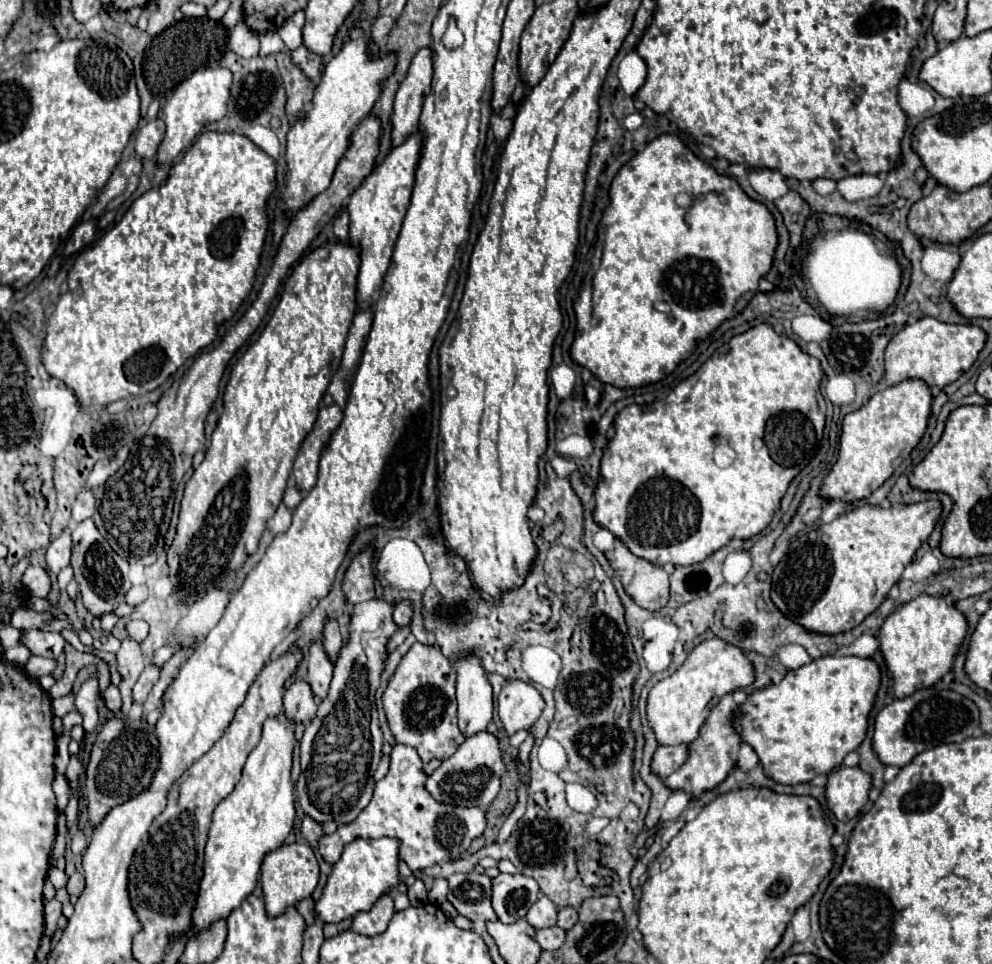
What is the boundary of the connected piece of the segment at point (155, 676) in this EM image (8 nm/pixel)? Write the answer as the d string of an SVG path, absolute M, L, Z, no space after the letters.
M149 662L145 666L143 674L139 676L137 684L133 686L133 700L135 700L135 704L143 704L145 702L145 698L151 692L153 684L159 680L159 674L161 674L161 666L155 666L153 662Z

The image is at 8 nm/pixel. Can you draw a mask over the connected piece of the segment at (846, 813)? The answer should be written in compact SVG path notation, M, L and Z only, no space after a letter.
M837 768L829 774L827 804L837 820L853 820L869 802L869 790L873 786L871 774L861 768Z

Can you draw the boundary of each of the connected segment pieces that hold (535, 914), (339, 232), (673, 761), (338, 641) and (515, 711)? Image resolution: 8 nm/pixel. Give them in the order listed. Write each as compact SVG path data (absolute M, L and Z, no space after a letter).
M539 896L539 900L535 902L535 906L531 906L531 910L527 912L525 920L535 930L555 926L555 922L557 922L557 906L547 896Z
M343 208L341 214L339 214L339 218L335 220L333 232L335 232L335 238L337 240L343 240L345 242L349 238L349 212L347 212L347 208Z
M679 744L679 746L659 746L651 764L651 770L659 774L661 778L667 778L667 774L673 774L683 762L689 758L689 746Z
M327 618L325 630L323 630L323 646L327 650L327 656L331 662L335 662L335 654L339 654L339 646L343 646L343 638L339 632L339 622L335 618Z
M509 680L499 694L499 718L509 736L517 730L529 730L543 708L545 702L539 690L523 680Z

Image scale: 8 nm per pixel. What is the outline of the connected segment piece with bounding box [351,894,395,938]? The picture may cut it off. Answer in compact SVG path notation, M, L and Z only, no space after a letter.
M385 894L383 898L379 898L379 902L369 910L369 912L359 912L355 918L353 918L353 924L351 924L351 930L355 934L361 934L361 936L379 936L387 930L391 918L395 914L395 908L393 908L393 898L391 894Z

